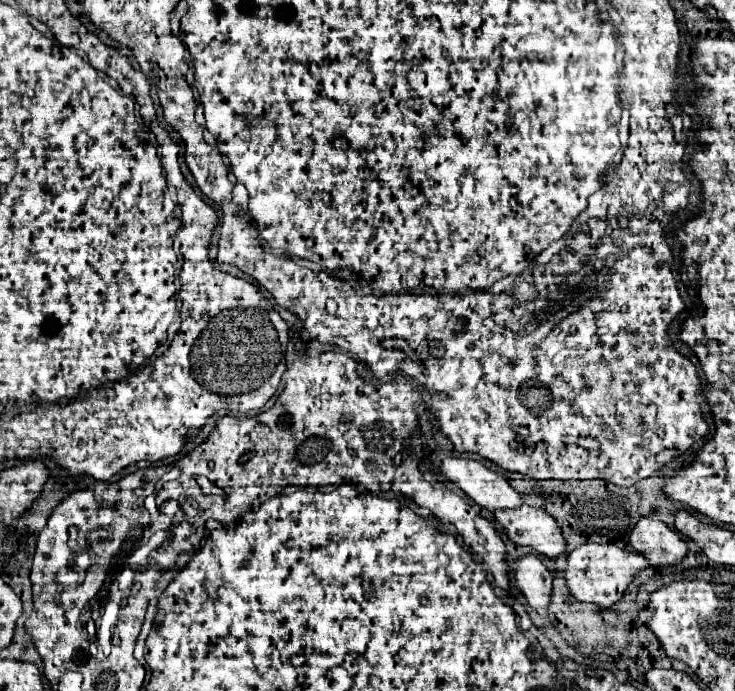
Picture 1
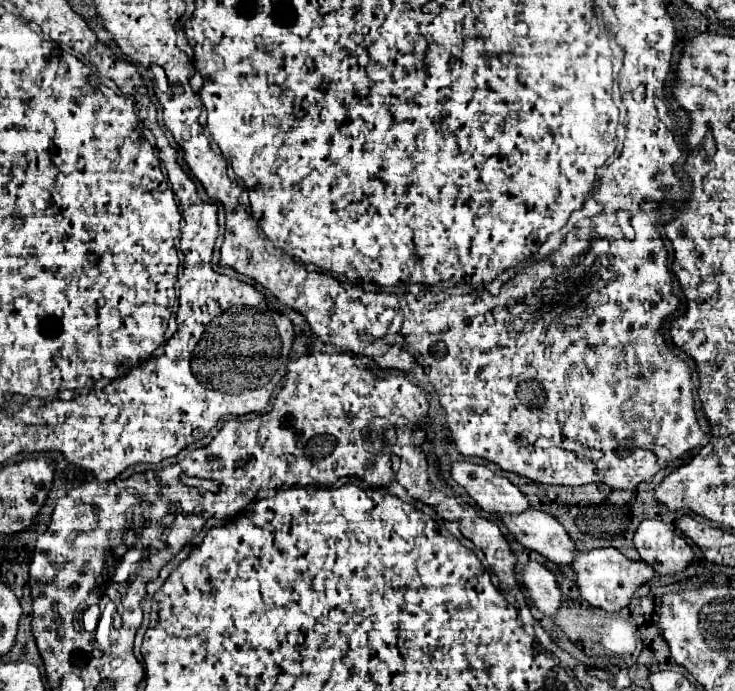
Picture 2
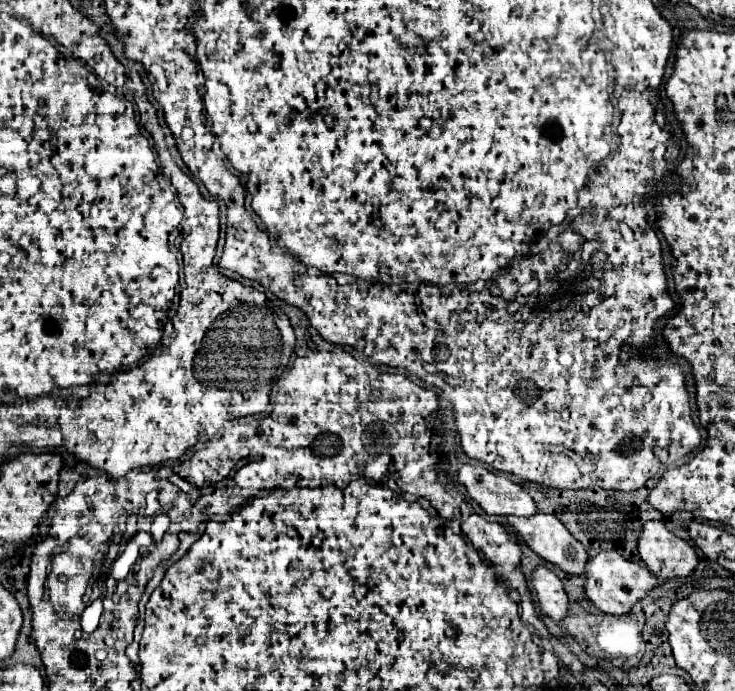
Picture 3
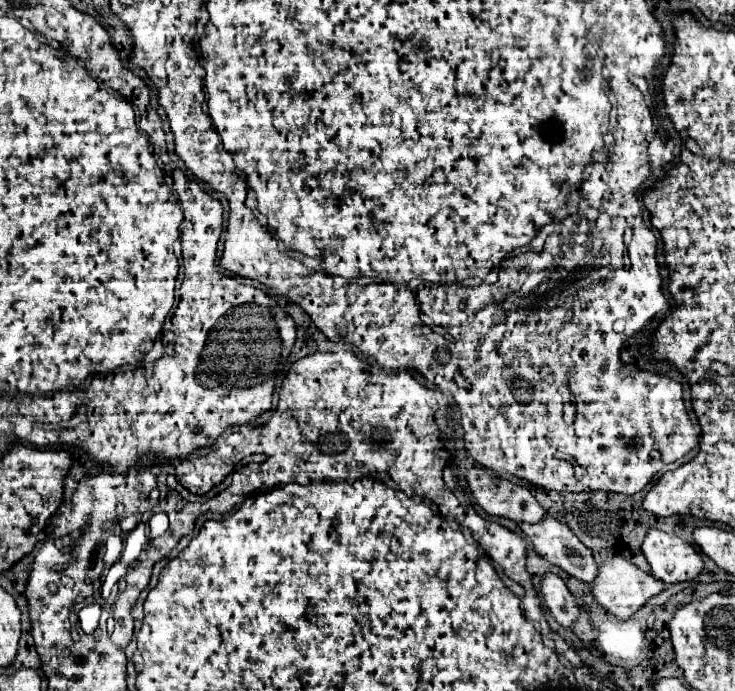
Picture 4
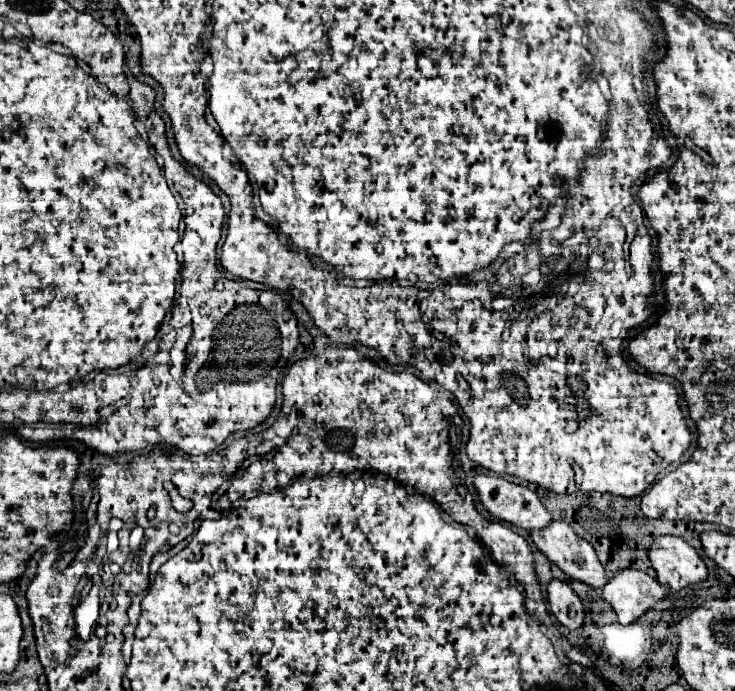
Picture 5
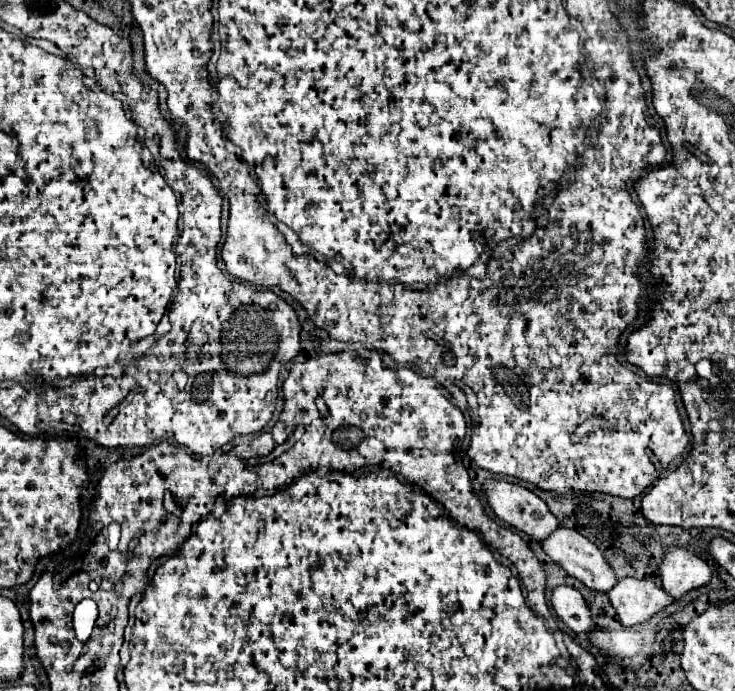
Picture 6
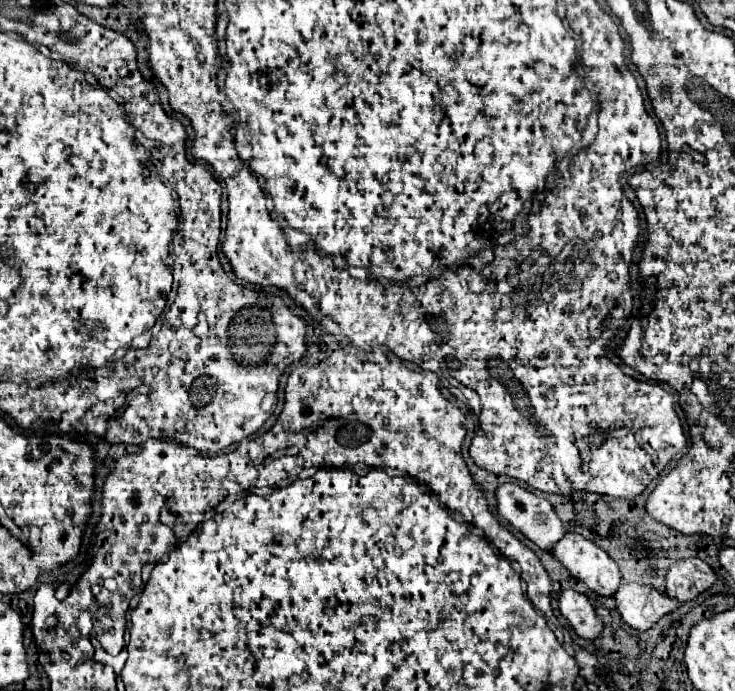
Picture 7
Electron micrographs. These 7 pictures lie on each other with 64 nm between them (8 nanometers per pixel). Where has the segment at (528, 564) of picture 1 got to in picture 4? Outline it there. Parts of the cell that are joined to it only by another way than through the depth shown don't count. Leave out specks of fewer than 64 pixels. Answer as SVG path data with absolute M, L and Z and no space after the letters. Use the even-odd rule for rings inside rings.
M546 572L540 582L540 594L542 594L542 600L548 608L548 612L554 616L554 620L558 624L568 628L576 620L578 604L560 576Z

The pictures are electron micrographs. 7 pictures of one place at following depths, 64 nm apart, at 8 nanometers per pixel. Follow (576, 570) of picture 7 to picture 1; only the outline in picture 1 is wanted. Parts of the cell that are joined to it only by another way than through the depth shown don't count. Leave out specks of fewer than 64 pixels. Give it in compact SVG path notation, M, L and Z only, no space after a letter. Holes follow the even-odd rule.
M522 504L514 510L494 510L494 518L516 544L530 546L548 558L558 558L566 550L556 520L540 508Z

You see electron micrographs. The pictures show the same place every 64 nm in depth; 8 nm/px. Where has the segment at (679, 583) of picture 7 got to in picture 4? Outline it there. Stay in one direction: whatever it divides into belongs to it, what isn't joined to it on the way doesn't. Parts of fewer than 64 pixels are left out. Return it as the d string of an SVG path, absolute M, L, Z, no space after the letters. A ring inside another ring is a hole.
M652 526L642 542L642 554L646 556L652 576L662 582L694 580L702 570L702 556L692 544Z

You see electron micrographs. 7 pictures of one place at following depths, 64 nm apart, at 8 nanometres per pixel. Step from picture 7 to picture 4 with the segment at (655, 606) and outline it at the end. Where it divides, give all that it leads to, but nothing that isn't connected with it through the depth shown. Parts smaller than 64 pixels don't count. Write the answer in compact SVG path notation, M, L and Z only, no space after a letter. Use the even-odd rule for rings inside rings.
M614 554L606 558L602 564L598 564L598 576L592 582L592 596L594 600L612 616L620 620L628 620L640 606L644 606L652 596L660 594L664 590L664 582L658 582L652 574L640 570L620 554Z

